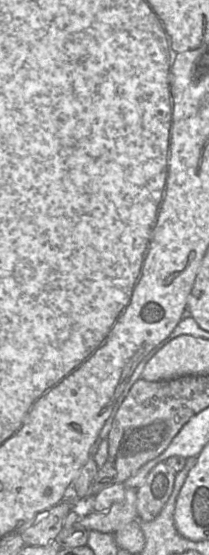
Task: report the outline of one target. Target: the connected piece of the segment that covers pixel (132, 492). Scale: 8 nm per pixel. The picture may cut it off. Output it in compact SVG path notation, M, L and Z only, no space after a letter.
M126 488L124 499L113 504L105 512L91 512L77 521L73 527L78 530L98 531L114 534L125 525L139 521L136 510L137 489Z

